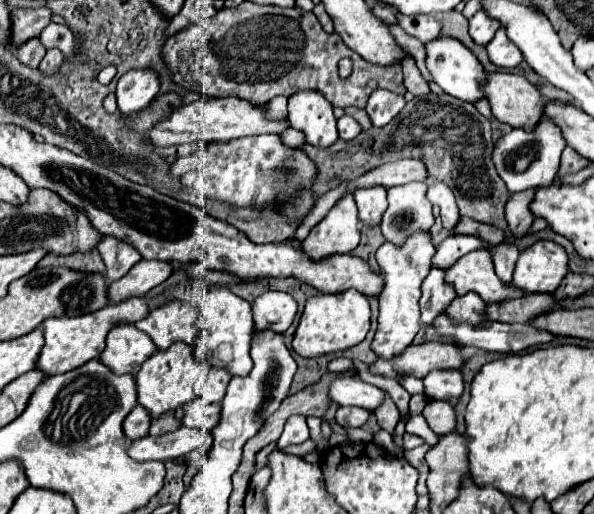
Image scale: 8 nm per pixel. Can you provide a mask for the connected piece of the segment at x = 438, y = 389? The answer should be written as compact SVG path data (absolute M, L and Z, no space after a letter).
M445 370L445 372L429 372L423 378L425 396L429 400L449 400L459 398L463 392L463 376L459 370Z

